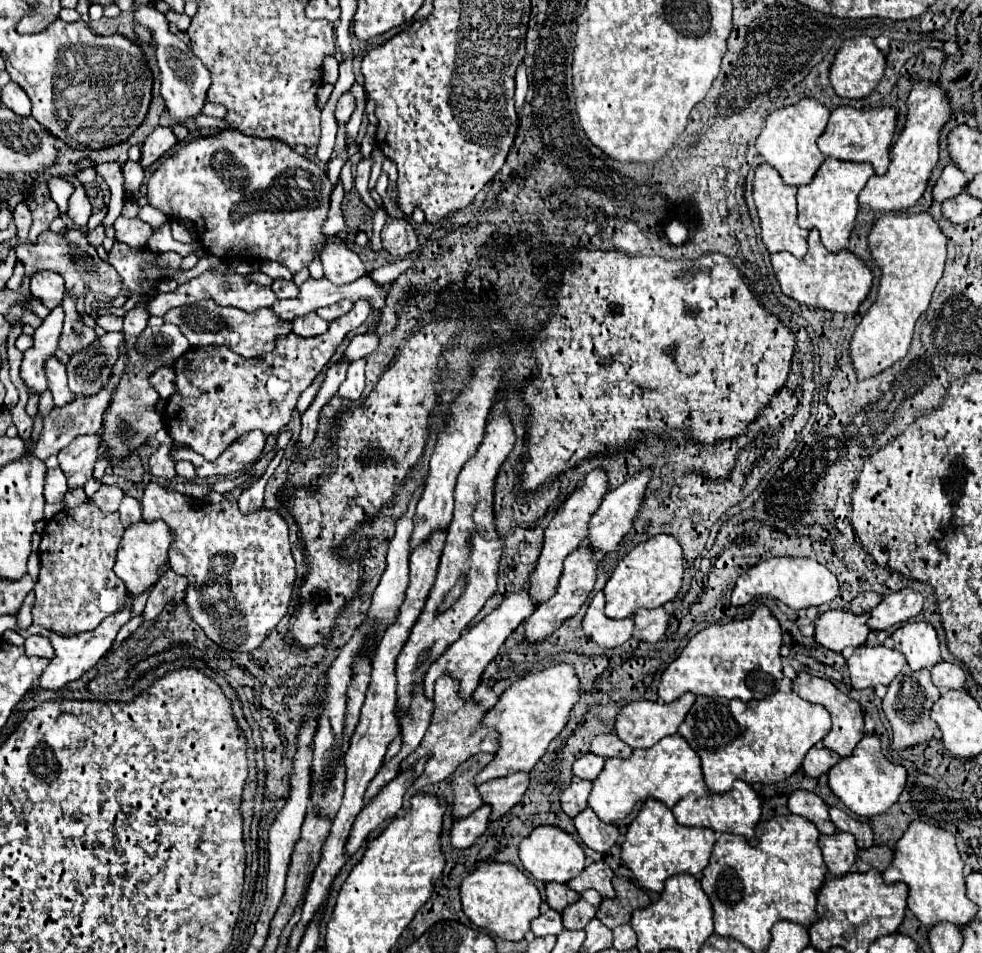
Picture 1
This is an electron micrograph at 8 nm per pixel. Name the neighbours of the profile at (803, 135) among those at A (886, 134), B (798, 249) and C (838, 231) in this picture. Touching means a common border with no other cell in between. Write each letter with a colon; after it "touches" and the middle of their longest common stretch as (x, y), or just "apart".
A: touches (822, 134)
B: touches (780, 175)
C: touches (815, 175)

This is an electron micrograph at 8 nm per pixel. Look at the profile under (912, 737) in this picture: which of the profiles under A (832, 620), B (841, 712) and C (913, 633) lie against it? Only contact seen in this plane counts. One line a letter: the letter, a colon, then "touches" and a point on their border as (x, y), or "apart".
A: apart
B: apart
C: touches (919, 671)

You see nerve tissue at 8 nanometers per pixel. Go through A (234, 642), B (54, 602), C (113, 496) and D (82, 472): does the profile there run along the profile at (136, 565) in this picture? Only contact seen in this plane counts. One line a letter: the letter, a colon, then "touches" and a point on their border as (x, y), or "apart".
A: touches (169, 531)
B: touches (115, 562)
C: apart
D: apart

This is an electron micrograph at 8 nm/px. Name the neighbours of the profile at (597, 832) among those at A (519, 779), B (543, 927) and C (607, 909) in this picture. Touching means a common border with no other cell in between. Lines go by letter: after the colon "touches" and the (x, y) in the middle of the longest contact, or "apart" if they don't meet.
A: apart
B: apart
C: apart

